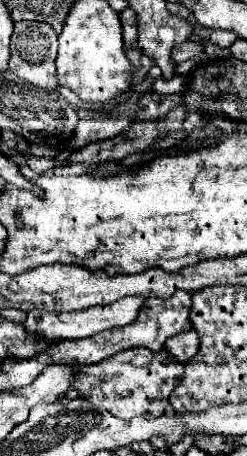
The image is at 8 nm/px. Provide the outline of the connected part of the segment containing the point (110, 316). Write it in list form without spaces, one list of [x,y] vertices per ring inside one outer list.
[[[123,297],[117,303],[111,305],[101,305],[101,307],[89,307],[83,311],[69,311],[69,313],[57,313],[57,311],[29,311],[27,313],[27,321],[25,321],[25,329],[29,333],[39,333],[43,335],[47,341],[53,339],[81,339],[81,337],[91,337],[95,333],[101,333],[105,329],[113,329],[113,327],[123,327],[135,321],[135,315],[139,313],[139,309],[143,307],[143,297]]]

